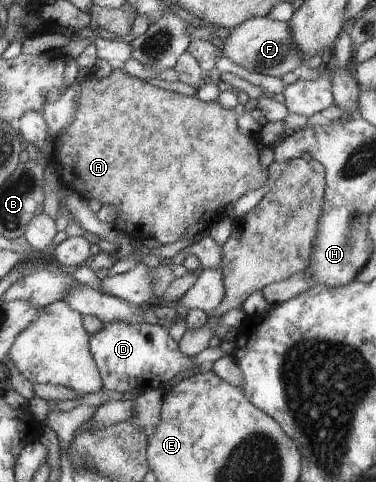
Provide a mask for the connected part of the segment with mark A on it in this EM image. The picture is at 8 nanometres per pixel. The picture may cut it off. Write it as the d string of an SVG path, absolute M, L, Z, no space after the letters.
M115 65L113 71L106 77L98 79L92 75L86 80L80 84L79 94L76 96L73 121L61 131L60 135L56 136L52 143L49 163L58 173L62 187L72 189L74 193L78 193L80 197L88 201L95 199L101 205L116 207L116 215L112 223L118 232L124 232L131 240L139 242L144 238L150 238L156 239L162 245L181 240L187 228L195 223L201 223L204 228L212 229L212 226L223 217L226 205L232 204L246 192L259 189L267 181L268 171L266 167L261 167L258 155L262 143L257 135L244 135L238 131L233 108L226 109L218 101L200 101L195 96L186 97L180 93L154 87L147 81L122 73L119 65Z

